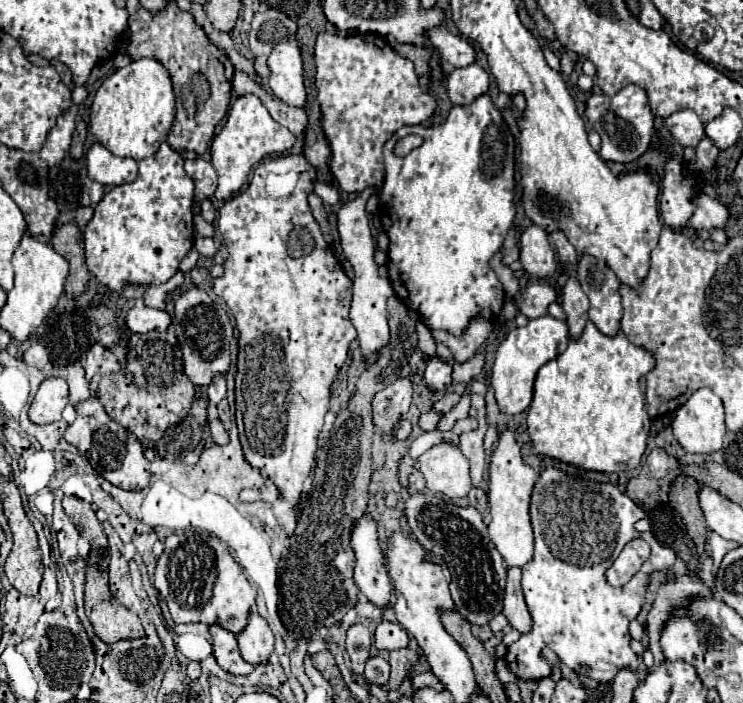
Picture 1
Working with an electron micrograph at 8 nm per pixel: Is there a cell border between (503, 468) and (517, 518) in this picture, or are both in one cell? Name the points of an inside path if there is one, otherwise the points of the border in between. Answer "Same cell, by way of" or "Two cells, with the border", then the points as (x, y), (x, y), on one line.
Same cell, by way of (505, 493)

